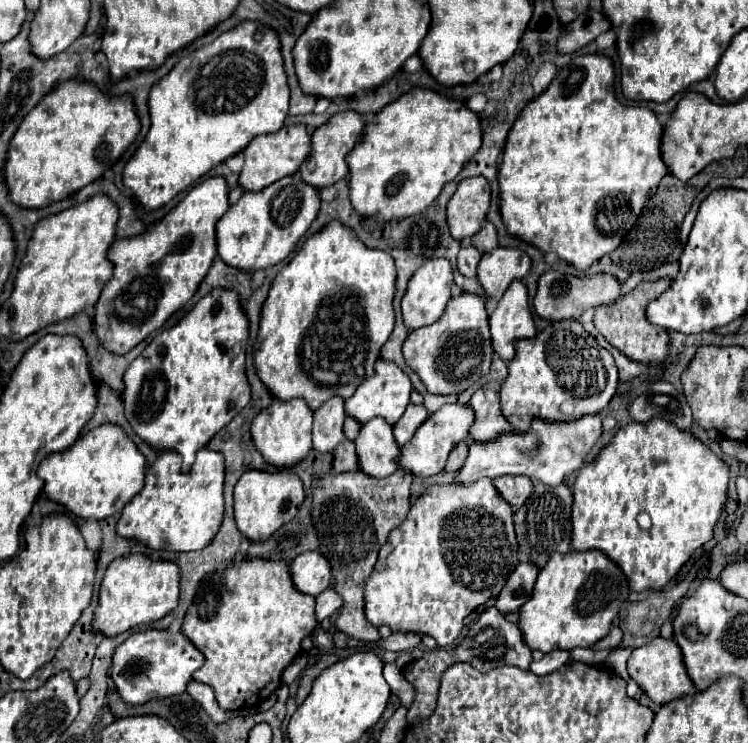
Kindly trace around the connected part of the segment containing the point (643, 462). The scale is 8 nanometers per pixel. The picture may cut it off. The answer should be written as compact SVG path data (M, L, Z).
M661 419L647 423L629 423L621 427L613 441L601 449L597 459L579 469L573 485L573 549L605 551L621 565L633 591L649 587L663 589L691 555L713 539L715 525L727 503L731 467L721 461L703 441L689 431Z

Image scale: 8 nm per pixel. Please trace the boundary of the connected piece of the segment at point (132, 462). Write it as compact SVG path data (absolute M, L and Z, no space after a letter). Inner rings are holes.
M105 423L81 435L73 447L47 455L41 461L39 477L45 481L45 495L83 519L107 519L119 513L145 483L147 461L127 433L113 423Z

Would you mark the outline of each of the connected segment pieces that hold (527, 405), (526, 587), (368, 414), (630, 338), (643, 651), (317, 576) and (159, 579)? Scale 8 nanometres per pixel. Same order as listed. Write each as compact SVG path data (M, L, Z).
M557 321L533 339L517 343L509 375L501 383L503 417L517 431L529 429L533 417L547 421L573 421L583 415L597 415L617 391L617 367L607 349L591 337L577 321Z
M519 563L517 569L511 573L509 581L505 583L505 589L501 589L495 607L499 609L499 613L507 615L513 611L519 611L533 593L533 585L537 581L537 573L539 569L535 565L529 563Z
M379 359L375 365L375 375L369 377L369 381L365 381L361 387L357 387L357 393L353 393L353 397L345 401L345 413L361 423L367 423L373 417L383 417L389 423L395 423L405 413L411 391L413 391L411 379L395 363Z
M661 277L655 279L655 283L639 283L629 295L623 295L619 301L615 301L613 305L603 305L595 309L595 327L597 331L613 345L617 347L625 357L633 359L633 361L641 361L641 363L653 363L653 361L665 361L667 353L669 353L669 333L663 327L655 327L647 321L645 317L645 309L649 305L651 299L659 297L663 291L669 289L669 277Z
M655 637L647 645L633 649L633 655L627 661L627 671L655 703L669 703L681 695L693 695L697 691L691 677L687 677L689 673L683 665L681 649L673 639Z
M307 551L293 559L291 575L301 593L317 597L331 585L331 563L319 551Z
M131 553L111 561L105 571L93 629L103 635L119 635L137 625L157 621L179 603L181 571L173 561L151 561L143 553Z

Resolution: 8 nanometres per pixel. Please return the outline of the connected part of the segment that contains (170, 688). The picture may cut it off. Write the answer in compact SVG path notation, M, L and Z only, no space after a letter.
M147 629L131 633L113 655L111 679L119 687L119 695L129 705L147 703L155 697L169 697L183 693L193 673L205 663L199 649L179 631L169 633L165 629Z

